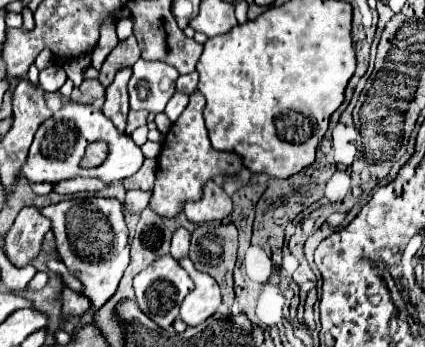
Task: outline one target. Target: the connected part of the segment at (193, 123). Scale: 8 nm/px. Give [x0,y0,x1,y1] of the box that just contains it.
[150,91,244,219]

